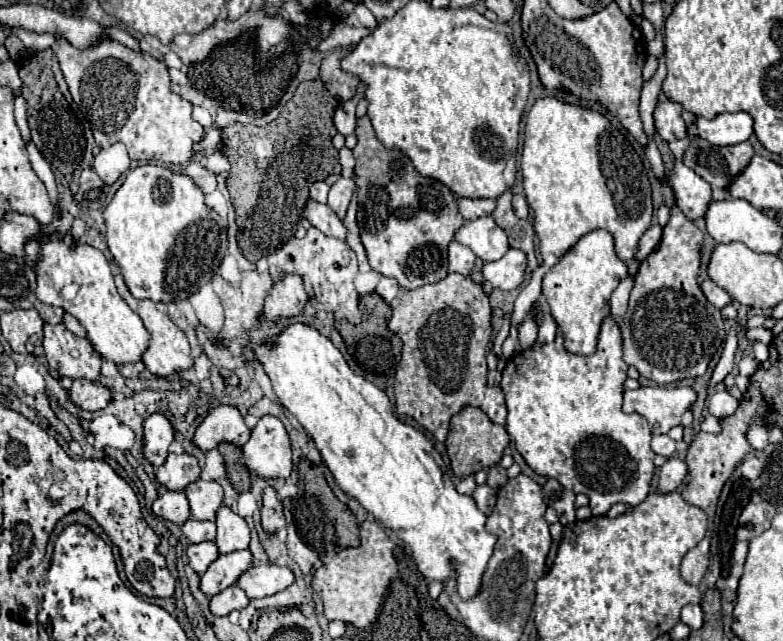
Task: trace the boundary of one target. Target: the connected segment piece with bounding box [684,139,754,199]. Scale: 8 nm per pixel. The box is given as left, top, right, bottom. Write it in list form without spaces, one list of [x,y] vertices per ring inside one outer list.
[[[694,139],[684,155],[684,163],[710,183],[714,199],[726,199],[730,179],[742,173],[752,155],[754,151],[748,141],[728,147],[714,147],[704,139]]]

